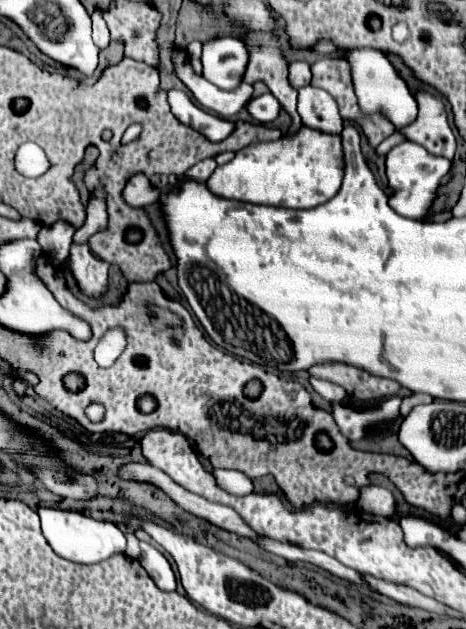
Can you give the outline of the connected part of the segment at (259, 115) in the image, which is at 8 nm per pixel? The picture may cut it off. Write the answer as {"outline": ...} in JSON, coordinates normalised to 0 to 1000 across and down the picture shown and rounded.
{"outline":[[[564,149],[564,153],[534,162],[539,184],[552,194],[564,194],[564,197],[586,194],[599,184],[599,175],[603,175],[603,169],[599,169],[599,162],[594,162],[594,156],[586,149]]]}

